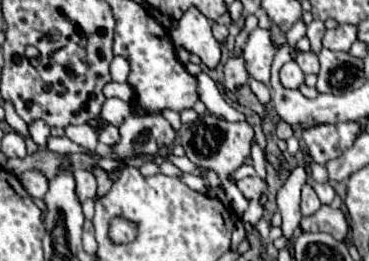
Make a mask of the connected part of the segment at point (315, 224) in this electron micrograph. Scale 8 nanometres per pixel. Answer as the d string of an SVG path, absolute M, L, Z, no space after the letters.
M322 206L318 212L310 216L302 216L300 228L302 232L326 232L334 236L338 242L344 242L350 230L346 214L332 206Z

